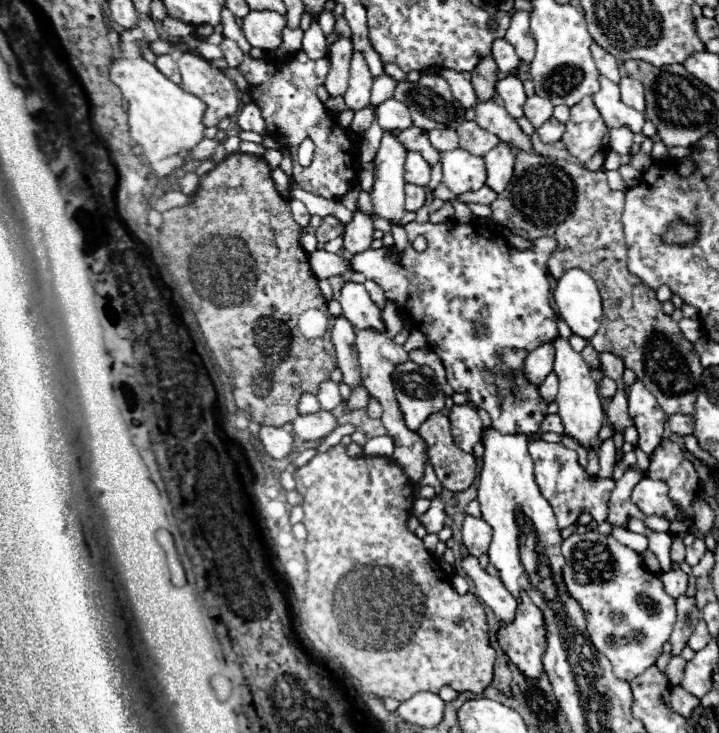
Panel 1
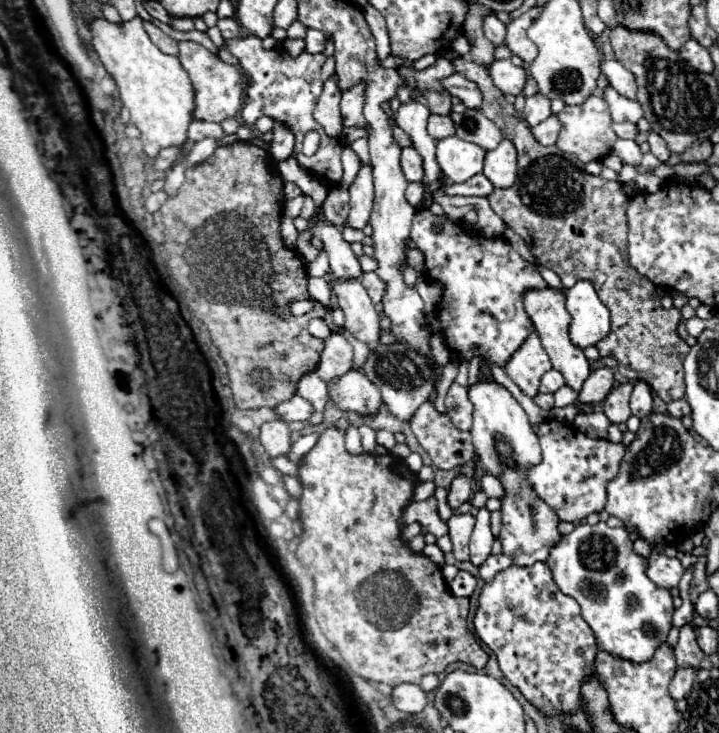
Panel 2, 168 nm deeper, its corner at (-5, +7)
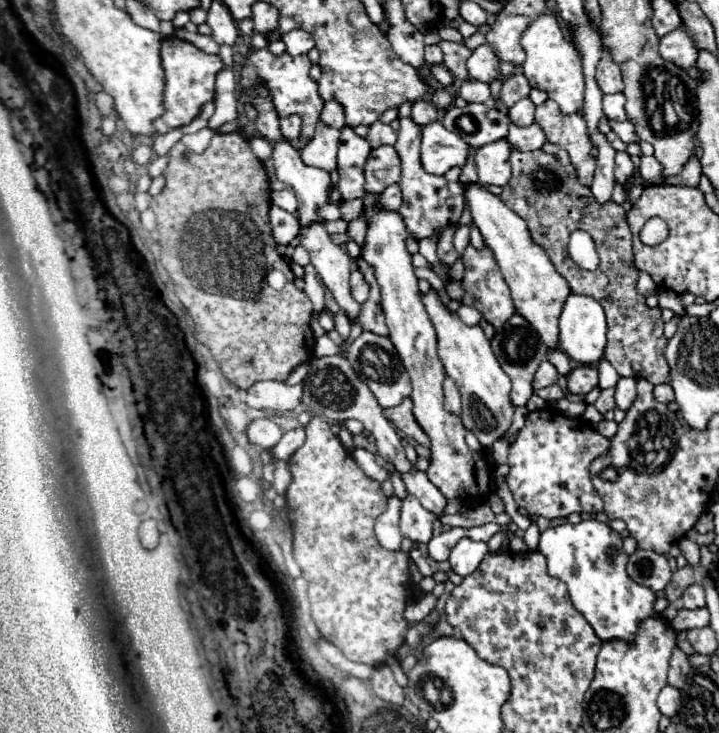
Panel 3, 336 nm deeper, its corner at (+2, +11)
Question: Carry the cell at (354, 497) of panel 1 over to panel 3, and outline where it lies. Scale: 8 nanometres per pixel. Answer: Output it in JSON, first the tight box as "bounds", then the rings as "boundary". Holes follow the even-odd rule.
{"bounds":[285,417,413,665],"boundary":[[[313,417],[311,423],[305,427],[305,433],[307,433],[305,443],[289,459],[289,471],[291,471],[293,481],[291,481],[285,497],[287,497],[287,513],[289,513],[289,519],[291,519],[291,527],[293,527],[293,557],[295,557],[297,565],[301,567],[303,577],[309,583],[307,595],[309,595],[309,603],[311,603],[311,617],[313,617],[319,633],[329,643],[333,643],[335,647],[339,647],[345,653],[347,659],[359,661],[359,663],[367,663],[367,665],[379,665],[379,663],[385,661],[385,653],[393,653],[395,655],[397,647],[403,643],[405,633],[407,633],[407,623],[403,621],[403,609],[413,599],[413,585],[409,583],[409,571],[407,571],[407,555],[403,551],[387,551],[387,549],[383,549],[379,545],[377,537],[375,537],[375,531],[373,531],[375,521],[387,509],[387,497],[381,491],[381,483],[379,481],[373,481],[371,477],[367,477],[357,467],[357,463],[351,457],[351,453],[341,445],[339,437],[333,435],[331,425],[327,421],[323,421],[323,417]]]}

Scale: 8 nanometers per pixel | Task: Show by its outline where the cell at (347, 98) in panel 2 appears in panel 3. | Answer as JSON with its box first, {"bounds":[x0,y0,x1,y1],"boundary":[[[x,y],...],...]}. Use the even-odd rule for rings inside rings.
{"bounds":[319,101,345,129],"boundary":[[[327,101],[323,111],[321,111],[321,117],[319,117],[327,127],[333,127],[333,129],[343,129],[345,127],[345,115],[343,115],[343,107],[337,103],[337,101]]]}

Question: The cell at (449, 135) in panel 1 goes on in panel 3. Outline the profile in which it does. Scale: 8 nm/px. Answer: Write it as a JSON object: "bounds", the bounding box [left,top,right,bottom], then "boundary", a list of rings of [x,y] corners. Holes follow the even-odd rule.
{"bounds":[411,101,437,125],"boundary":[[[415,101],[413,107],[411,107],[411,119],[417,123],[417,125],[427,125],[431,121],[437,121],[437,109],[431,101]]]}

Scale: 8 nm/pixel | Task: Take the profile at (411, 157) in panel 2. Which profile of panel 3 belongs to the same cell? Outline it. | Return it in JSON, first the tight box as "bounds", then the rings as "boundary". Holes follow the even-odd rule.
{"bounds":[363,145,401,193],"boundary":[[[389,145],[373,149],[367,157],[363,171],[365,171],[365,193],[383,193],[383,189],[397,183],[401,175],[399,157],[395,149]]]}

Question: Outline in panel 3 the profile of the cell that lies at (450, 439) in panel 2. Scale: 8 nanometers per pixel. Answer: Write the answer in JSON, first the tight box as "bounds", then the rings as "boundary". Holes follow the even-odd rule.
{"bounds":[383,397,429,447],"boundary":[[[405,397],[397,407],[391,407],[391,409],[385,409],[383,415],[395,425],[395,429],[399,429],[403,435],[407,437],[413,437],[417,443],[429,447],[429,439],[427,435],[423,433],[423,429],[417,425],[415,417],[413,417],[413,403],[409,397]]]}

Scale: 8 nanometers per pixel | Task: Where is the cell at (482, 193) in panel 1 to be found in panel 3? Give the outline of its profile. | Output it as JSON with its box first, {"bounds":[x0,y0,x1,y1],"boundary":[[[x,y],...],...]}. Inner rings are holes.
{"bounds":[393,117,465,241],"boundary":[[[409,117],[401,119],[401,129],[399,129],[399,139],[393,145],[401,159],[401,179],[399,187],[403,191],[403,205],[399,209],[399,215],[405,221],[409,237],[421,241],[421,239],[439,239],[443,229],[449,225],[457,225],[459,217],[465,209],[463,201],[463,187],[459,183],[447,181],[443,175],[429,175],[421,167],[419,159],[419,141],[421,141],[421,127]]]}

